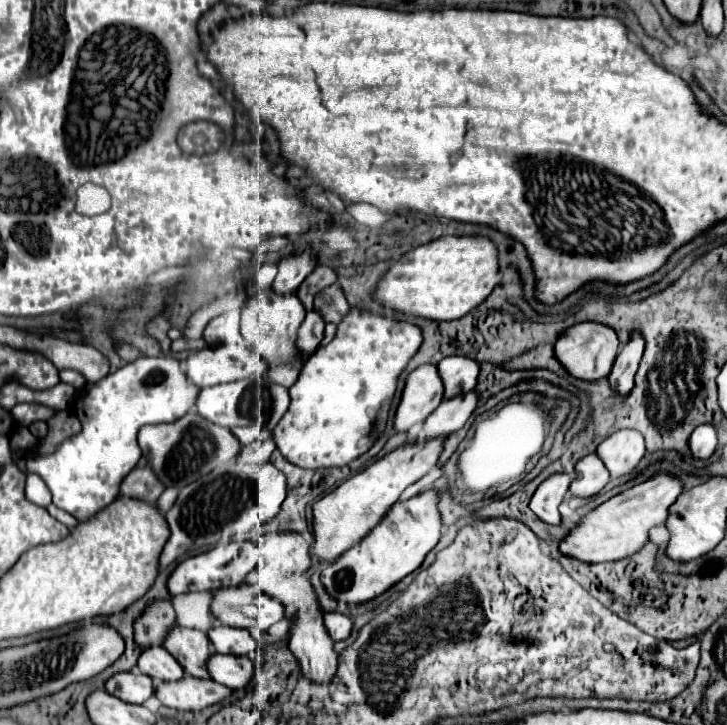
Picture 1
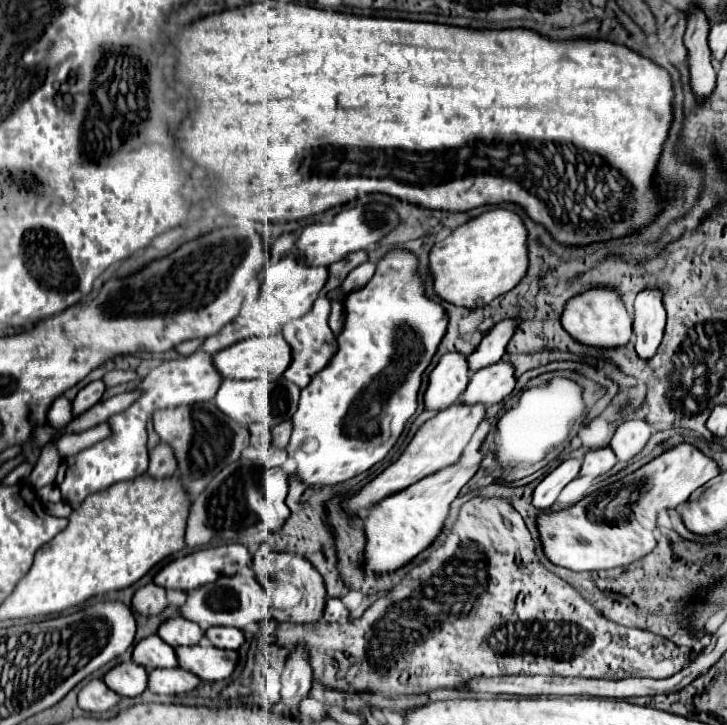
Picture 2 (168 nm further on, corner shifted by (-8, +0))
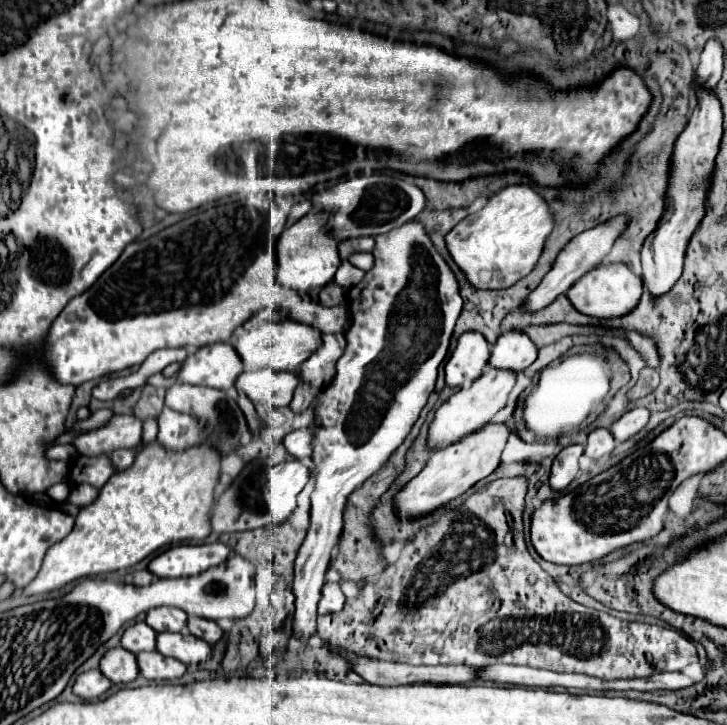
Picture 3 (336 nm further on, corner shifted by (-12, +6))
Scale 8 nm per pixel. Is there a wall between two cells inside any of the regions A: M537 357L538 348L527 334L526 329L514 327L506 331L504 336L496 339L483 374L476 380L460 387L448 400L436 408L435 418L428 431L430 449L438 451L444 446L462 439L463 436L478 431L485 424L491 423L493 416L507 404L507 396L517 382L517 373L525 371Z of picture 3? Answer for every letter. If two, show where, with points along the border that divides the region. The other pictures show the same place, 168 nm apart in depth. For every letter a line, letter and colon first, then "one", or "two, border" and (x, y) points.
A: two, border (488, 365), (511, 369), (516, 373)

